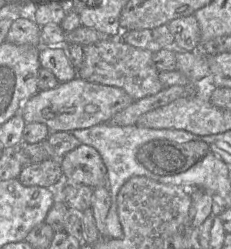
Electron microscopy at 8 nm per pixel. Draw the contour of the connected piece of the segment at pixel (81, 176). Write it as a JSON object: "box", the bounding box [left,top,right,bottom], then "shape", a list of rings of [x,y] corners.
{"box":[60,144,107,188],"shape":[[[80,144],[60,159],[60,164],[66,183],[92,188],[106,185],[107,168],[99,152],[89,145]]]}

